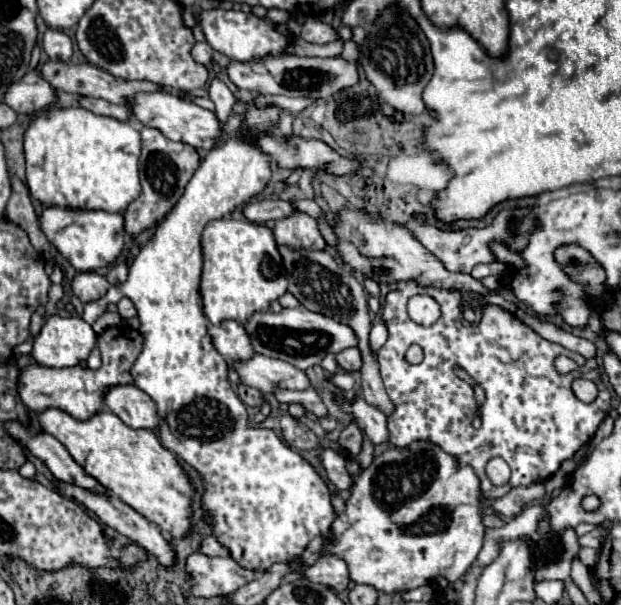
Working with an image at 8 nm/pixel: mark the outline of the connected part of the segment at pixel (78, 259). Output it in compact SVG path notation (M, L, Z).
M50 205L44 207L40 213L40 229L76 271L94 271L100 267L108 267L124 247L122 213Z

